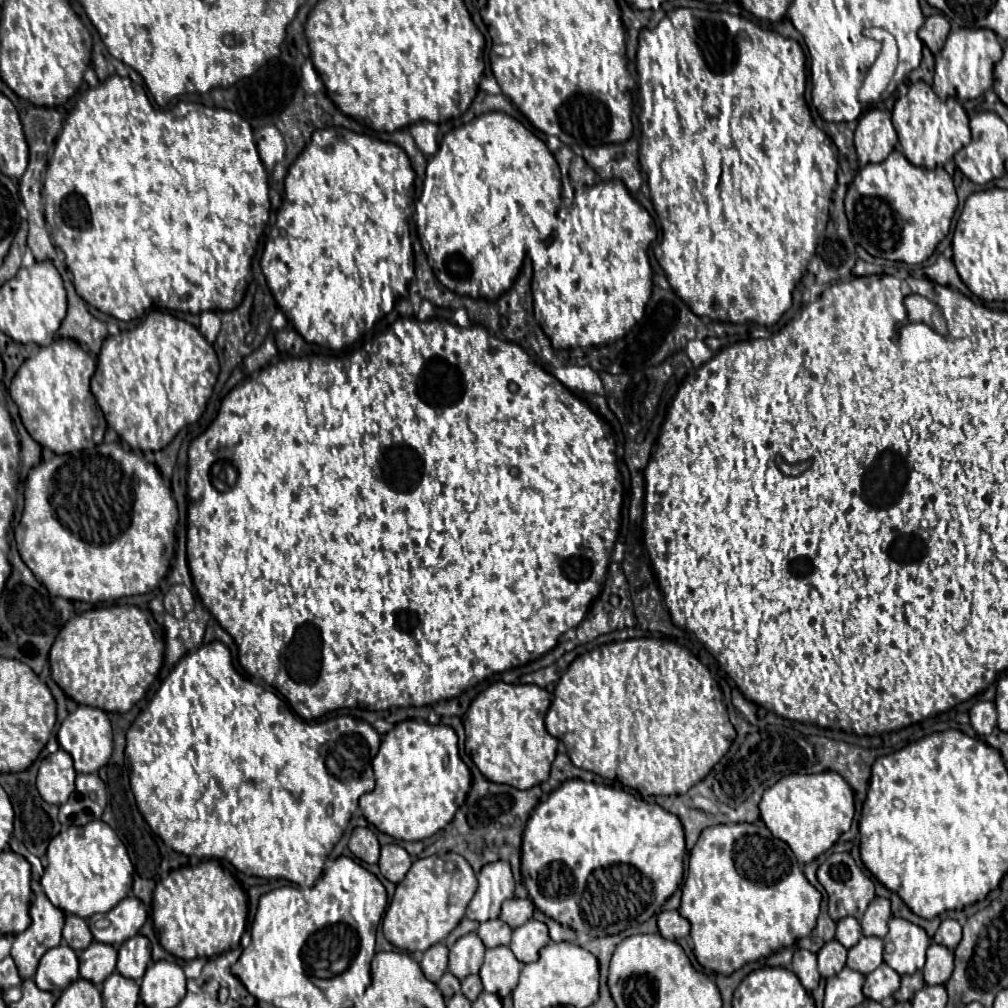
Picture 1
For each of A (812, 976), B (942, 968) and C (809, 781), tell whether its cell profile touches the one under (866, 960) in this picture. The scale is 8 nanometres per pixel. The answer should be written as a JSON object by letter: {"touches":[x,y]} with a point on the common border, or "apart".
{"A":"apart","B":"apart","C":"apart"}

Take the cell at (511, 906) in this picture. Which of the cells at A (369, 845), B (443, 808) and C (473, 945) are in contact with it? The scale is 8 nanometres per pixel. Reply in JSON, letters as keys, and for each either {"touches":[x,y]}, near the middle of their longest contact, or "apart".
{"A":"apart","B":"apart","C":"apart"}

